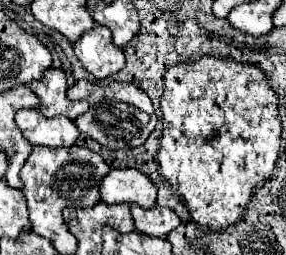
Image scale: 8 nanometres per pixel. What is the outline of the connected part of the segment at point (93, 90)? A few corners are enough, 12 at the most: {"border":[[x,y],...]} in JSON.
{"border":[[83,79],[67,97],[89,101],[75,119],[109,149],[143,145],[157,123],[133,83]]}

